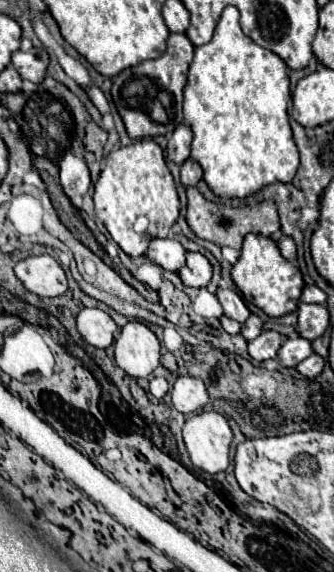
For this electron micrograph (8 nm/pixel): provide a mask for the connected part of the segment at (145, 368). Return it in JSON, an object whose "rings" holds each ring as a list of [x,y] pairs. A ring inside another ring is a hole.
{"rings":[[[128,321],[114,347],[118,367],[130,377],[148,377],[160,365],[160,341],[140,321]]]}

